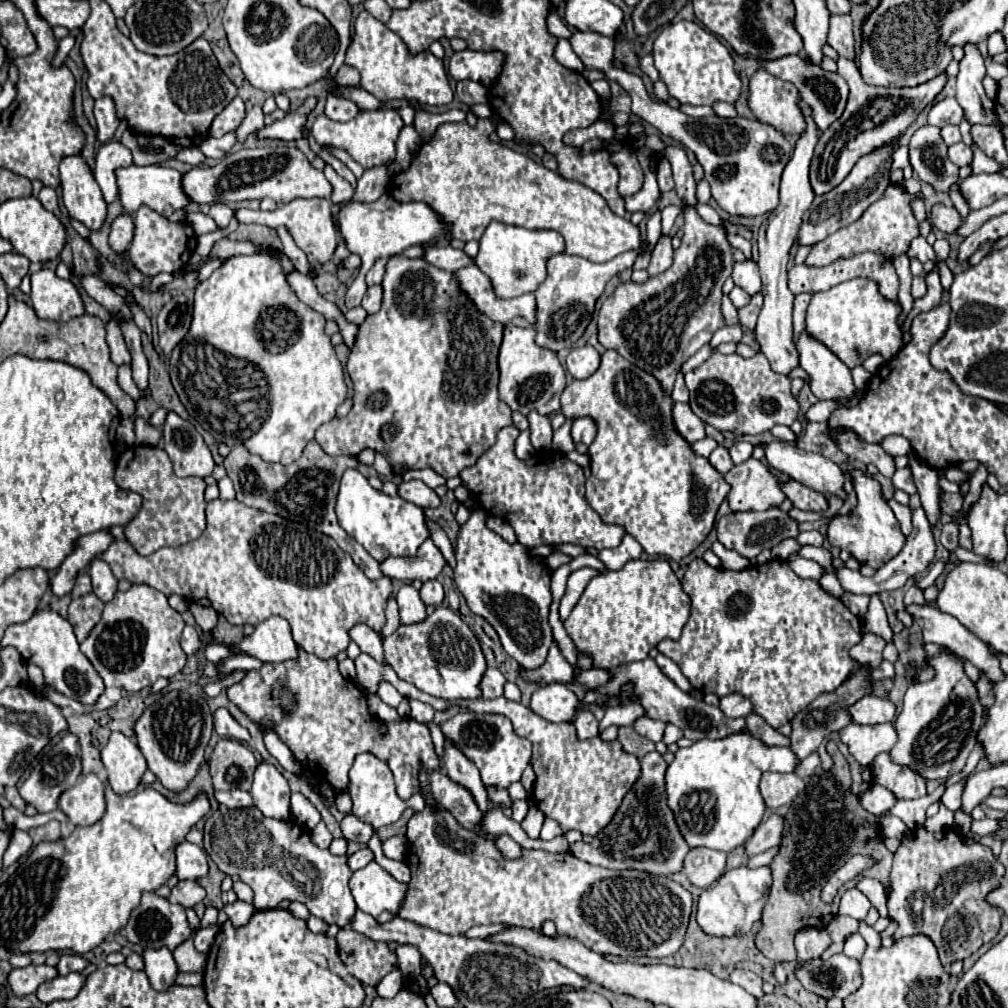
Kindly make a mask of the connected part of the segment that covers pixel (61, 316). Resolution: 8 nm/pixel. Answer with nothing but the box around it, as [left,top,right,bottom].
[30,267,84,321]

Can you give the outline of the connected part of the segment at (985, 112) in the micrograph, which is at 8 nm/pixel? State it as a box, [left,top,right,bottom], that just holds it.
[956,43,994,123]

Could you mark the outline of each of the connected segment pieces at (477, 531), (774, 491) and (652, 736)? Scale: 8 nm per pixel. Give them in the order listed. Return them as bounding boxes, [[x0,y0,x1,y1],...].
[[454,509,554,667],[724,459,786,511],[632,717,666,741]]

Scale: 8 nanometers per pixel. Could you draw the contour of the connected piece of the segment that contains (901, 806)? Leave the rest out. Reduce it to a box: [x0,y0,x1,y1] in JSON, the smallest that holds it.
[878,785,944,829]

